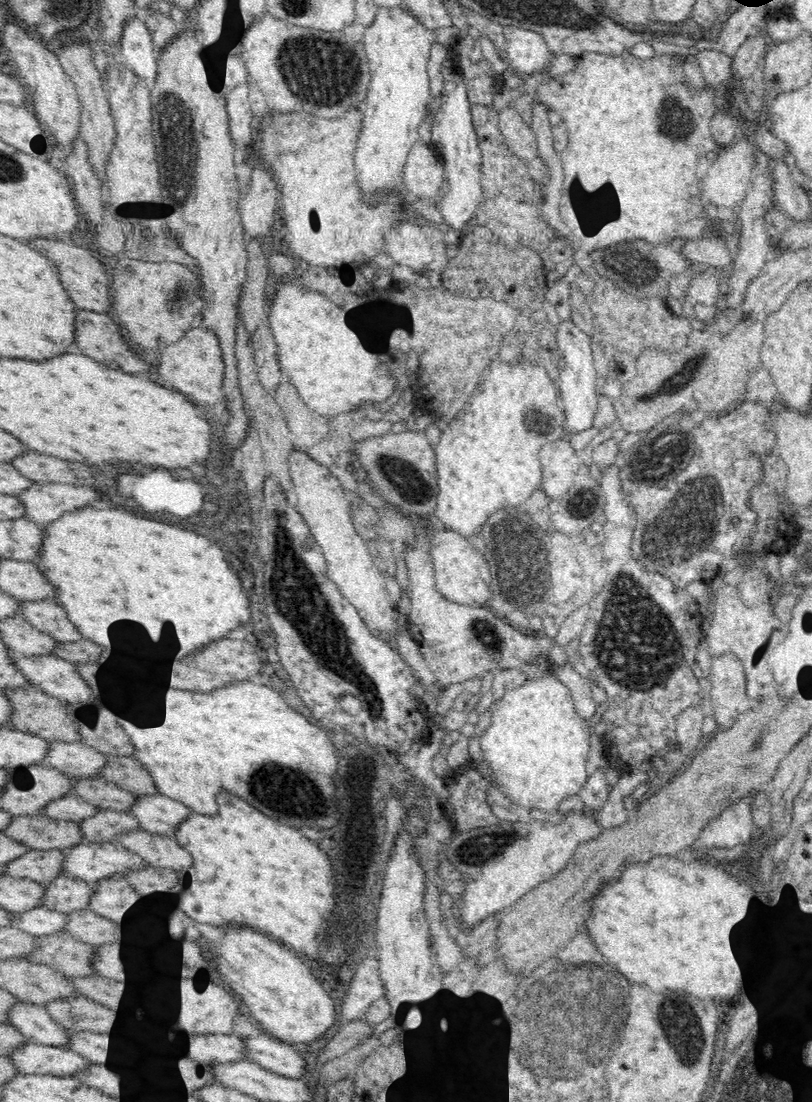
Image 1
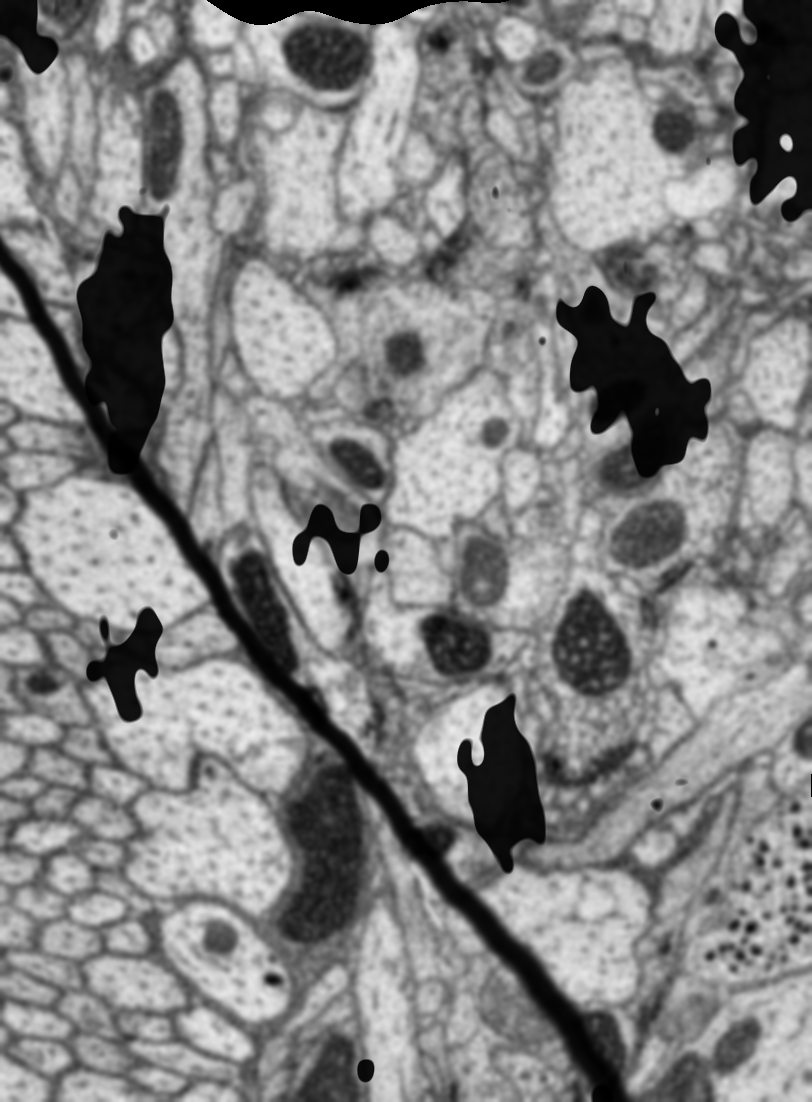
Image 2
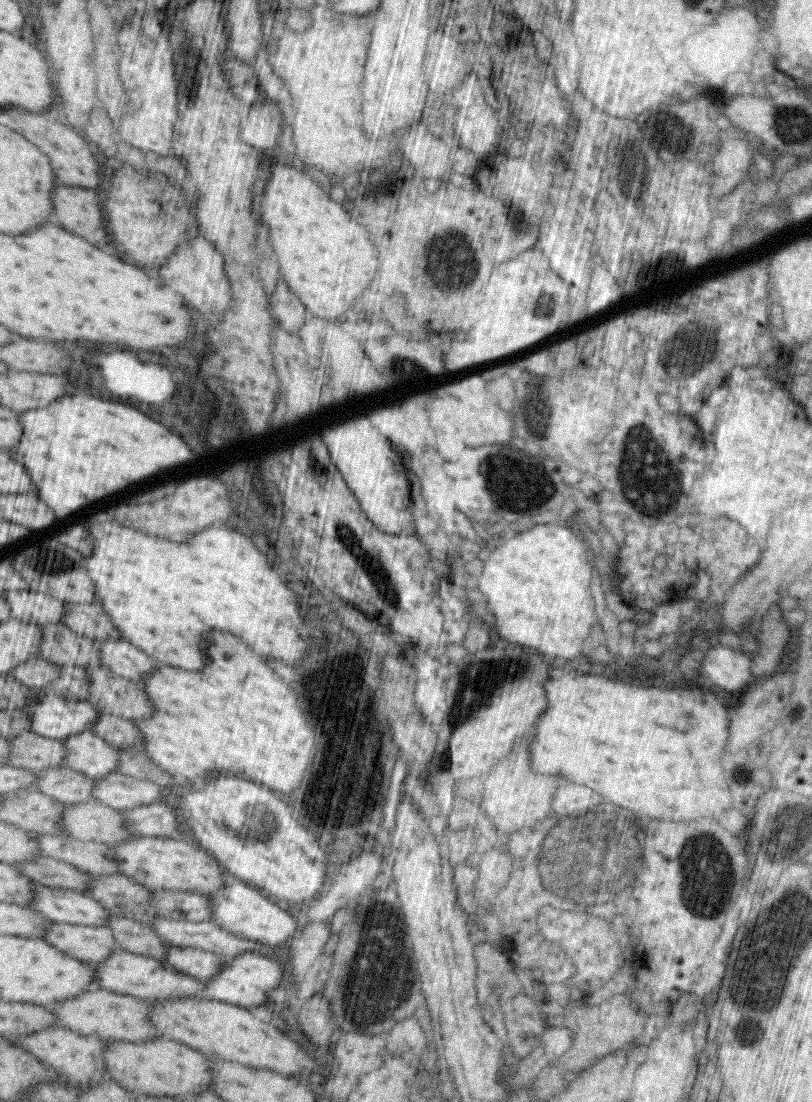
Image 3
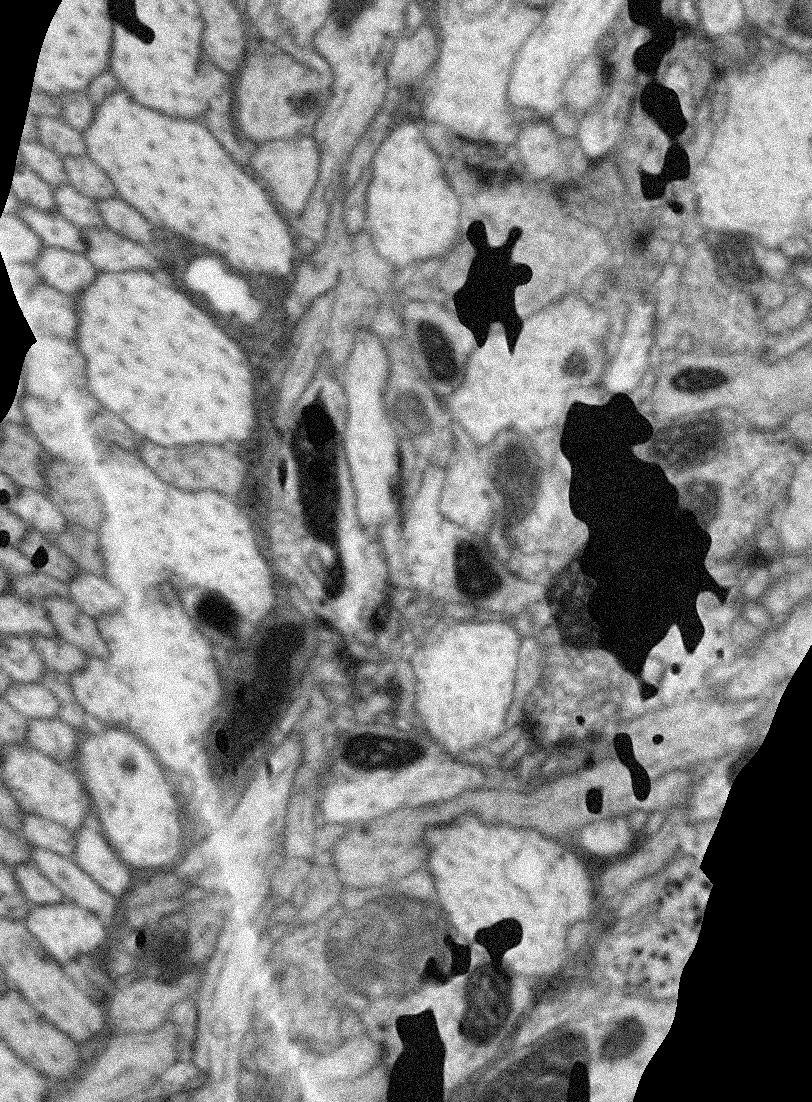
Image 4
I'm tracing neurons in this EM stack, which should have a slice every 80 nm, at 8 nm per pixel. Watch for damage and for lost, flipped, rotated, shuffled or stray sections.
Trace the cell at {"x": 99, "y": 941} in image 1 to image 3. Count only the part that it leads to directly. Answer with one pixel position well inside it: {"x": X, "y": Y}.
{"x": 64, "y": 784}

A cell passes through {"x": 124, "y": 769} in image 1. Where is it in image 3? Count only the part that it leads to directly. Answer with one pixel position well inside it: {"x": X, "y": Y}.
{"x": 91, "y": 620}

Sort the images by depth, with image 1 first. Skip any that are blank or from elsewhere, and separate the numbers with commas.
1, 4, 2, 3

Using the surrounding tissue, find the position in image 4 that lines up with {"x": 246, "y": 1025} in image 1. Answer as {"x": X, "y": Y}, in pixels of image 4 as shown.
{"x": 96, "y": 835}

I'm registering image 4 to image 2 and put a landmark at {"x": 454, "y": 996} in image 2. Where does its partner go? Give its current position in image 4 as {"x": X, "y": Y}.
{"x": 307, "y": 887}

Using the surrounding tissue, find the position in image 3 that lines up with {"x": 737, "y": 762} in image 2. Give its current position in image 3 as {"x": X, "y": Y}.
{"x": 804, "y": 579}

